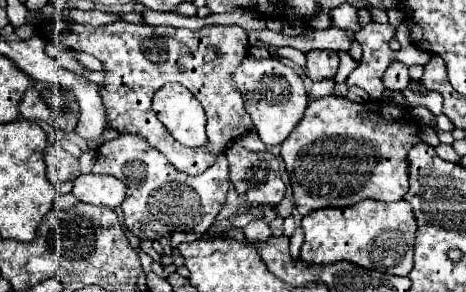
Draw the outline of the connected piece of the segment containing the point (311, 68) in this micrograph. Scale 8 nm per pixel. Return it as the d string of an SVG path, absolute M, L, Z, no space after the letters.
M310 51L306 55L306 75L312 81L322 81L322 79L334 79L340 57L334 51Z

